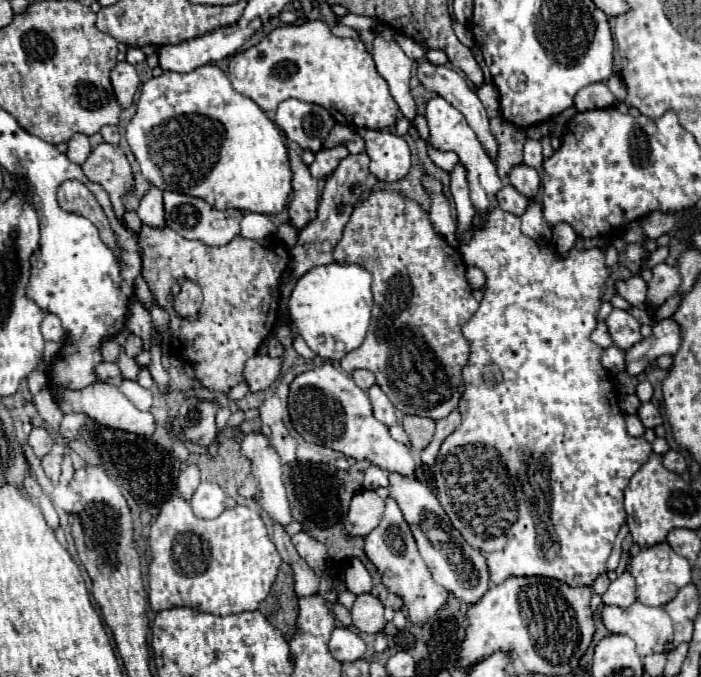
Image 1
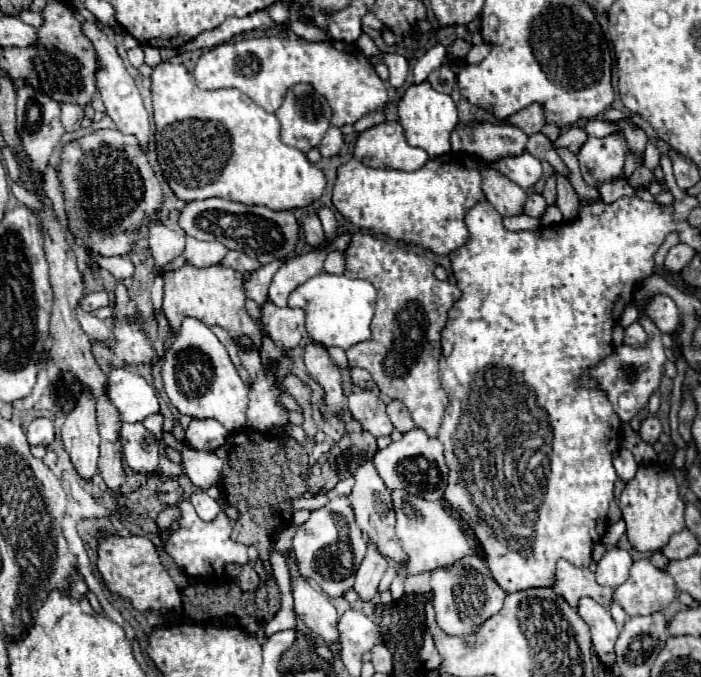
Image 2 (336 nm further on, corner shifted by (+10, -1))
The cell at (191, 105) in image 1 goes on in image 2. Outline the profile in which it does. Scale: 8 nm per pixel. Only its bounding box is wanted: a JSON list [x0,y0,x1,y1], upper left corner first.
[152,50,326,210]

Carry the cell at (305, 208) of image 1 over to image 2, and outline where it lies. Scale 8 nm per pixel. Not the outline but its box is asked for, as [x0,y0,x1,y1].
[302,216,326,248]

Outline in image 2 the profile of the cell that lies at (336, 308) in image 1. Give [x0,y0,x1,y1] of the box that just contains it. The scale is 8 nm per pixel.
[288,272,376,350]

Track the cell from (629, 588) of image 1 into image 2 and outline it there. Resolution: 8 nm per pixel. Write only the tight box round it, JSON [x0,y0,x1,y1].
[596,546,632,588]

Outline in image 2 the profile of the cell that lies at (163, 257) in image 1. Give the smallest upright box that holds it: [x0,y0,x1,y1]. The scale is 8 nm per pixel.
[164,264,262,346]

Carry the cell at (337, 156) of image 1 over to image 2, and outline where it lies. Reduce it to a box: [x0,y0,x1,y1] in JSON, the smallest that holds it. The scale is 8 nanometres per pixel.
[318,126,344,156]

